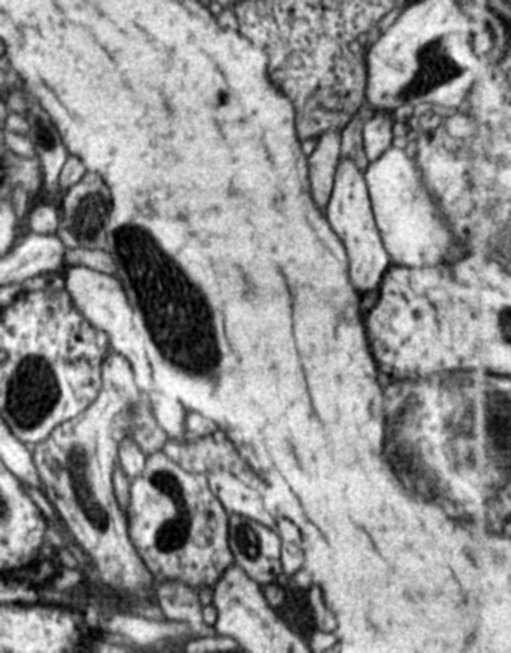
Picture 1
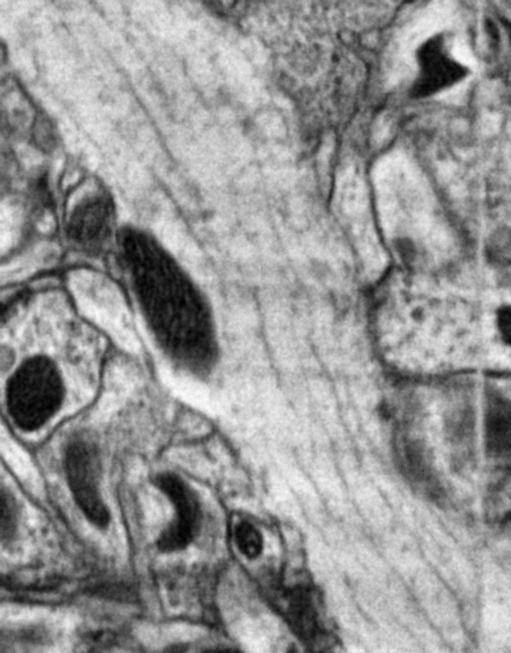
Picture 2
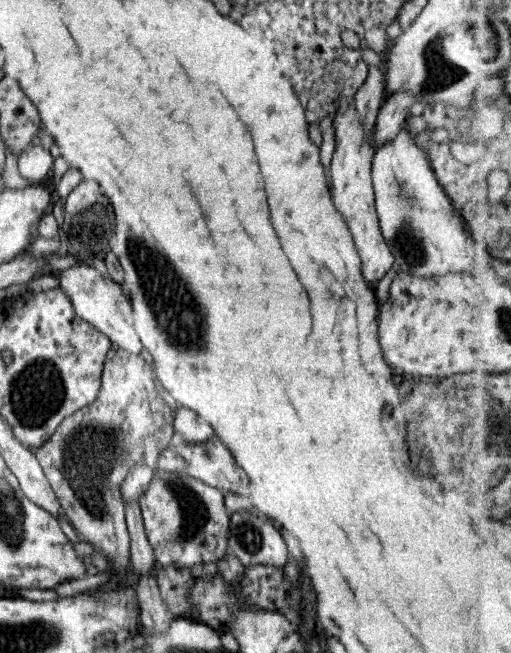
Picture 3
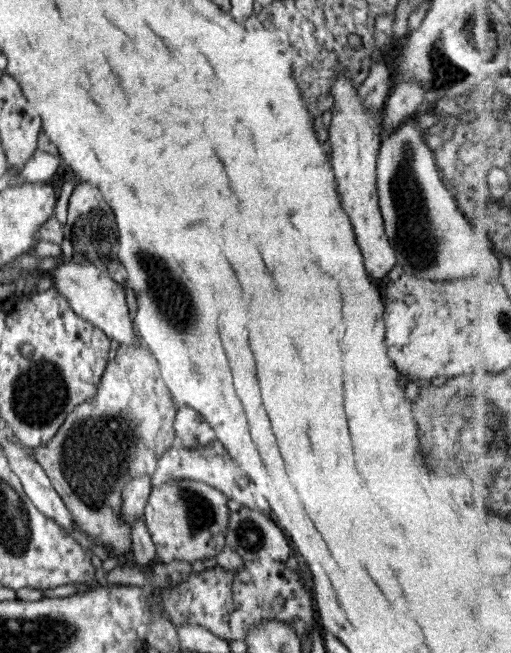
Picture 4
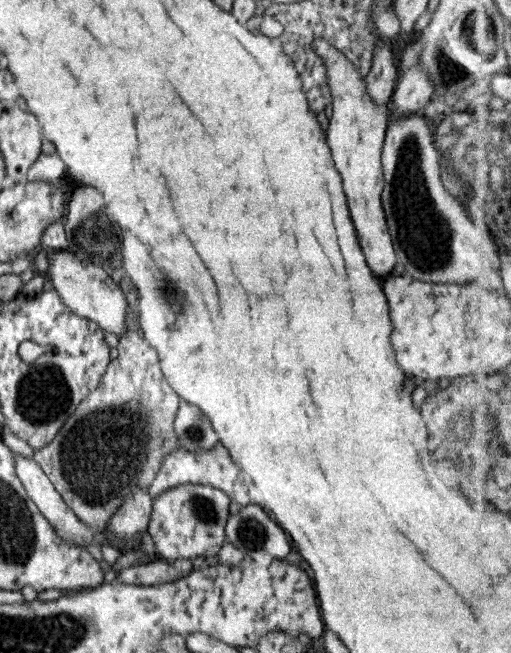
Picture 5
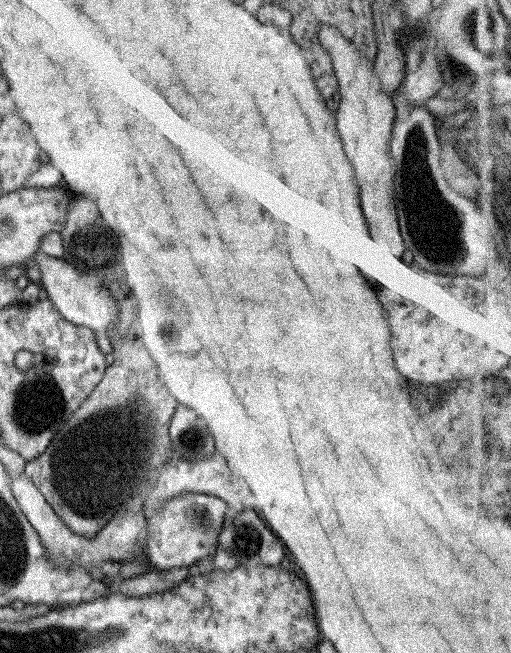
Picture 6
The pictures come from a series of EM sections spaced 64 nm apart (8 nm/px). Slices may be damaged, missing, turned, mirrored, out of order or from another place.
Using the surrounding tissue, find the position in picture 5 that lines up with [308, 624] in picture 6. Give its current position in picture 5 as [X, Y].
[315, 615]

